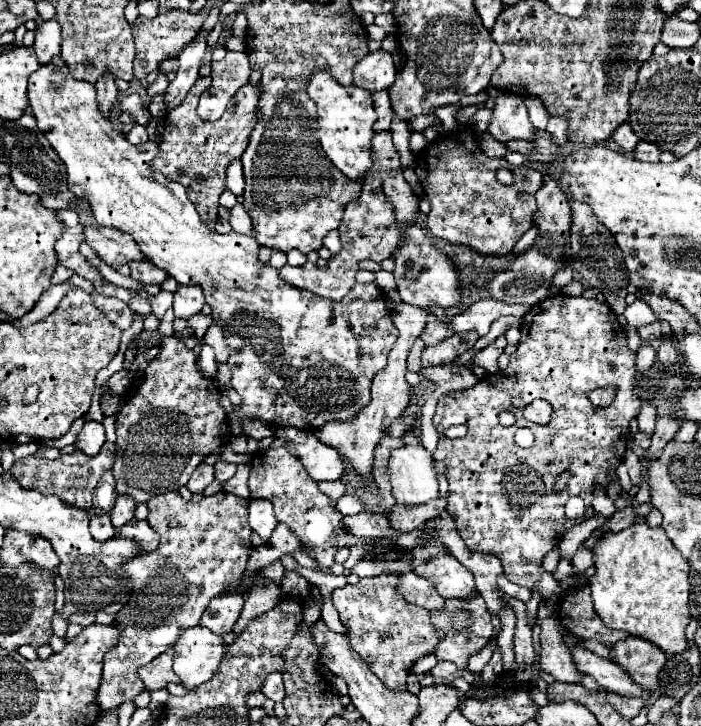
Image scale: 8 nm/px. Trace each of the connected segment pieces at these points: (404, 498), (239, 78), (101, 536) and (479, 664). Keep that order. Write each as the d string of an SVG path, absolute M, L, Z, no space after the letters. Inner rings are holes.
M411 425L405 433L405 447L403 449L395 449L391 453L387 471L391 475L391 495L399 505L423 505L427 501L431 501L433 497L437 497L437 473L433 471L433 459L431 455L421 447L419 437L417 437L417 425Z
M227 51L225 59L211 63L211 69L213 69L211 71L213 85L211 85L211 89L207 89L199 97L197 113L199 113L201 119L217 121L223 115L223 111L225 111L231 95L239 87L243 87L245 83L249 83L251 67L249 67L247 53Z
M109 513L101 515L101 517L91 515L91 535L99 541L105 541L105 539L111 539L113 535L117 535L117 529L113 529Z
M495 637L485 645L485 649L479 653L479 655L473 655L471 659L469 659L469 663L467 663L467 671L469 673L473 673L473 675L479 675L481 673L481 669L483 669L483 665L491 659L491 655L493 655L493 651L495 651Z

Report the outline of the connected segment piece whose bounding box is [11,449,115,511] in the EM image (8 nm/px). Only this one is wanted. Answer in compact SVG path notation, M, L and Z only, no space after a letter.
M79 449L75 453L61 455L55 461L31 455L31 457L25 457L25 459L17 459L11 467L11 473L13 473L13 479L17 479L19 485L25 487L25 489L35 489L43 495L57 495L65 503L69 503L77 509L89 511L91 505L93 505L91 503L93 489L95 489L99 477L113 465L113 457L115 455L111 451L99 451L99 455L89 457L85 453L79 453Z

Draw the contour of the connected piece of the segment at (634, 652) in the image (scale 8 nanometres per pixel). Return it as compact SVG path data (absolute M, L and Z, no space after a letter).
M639 637L619 641L615 647L611 647L611 657L633 677L635 683L645 689L655 689L657 673L667 663L663 649L657 649L657 645Z

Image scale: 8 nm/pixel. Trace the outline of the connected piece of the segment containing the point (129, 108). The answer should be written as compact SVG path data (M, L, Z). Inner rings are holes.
M129 93L129 95L125 95L125 97L119 101L119 109L121 109L123 113L133 115L139 125L147 125L149 119L151 119L151 115L147 113L147 107L141 105L139 93Z

